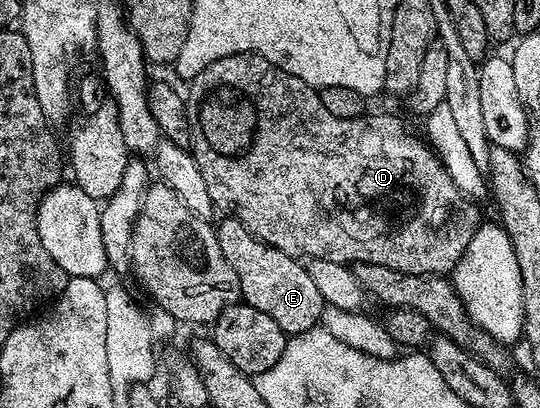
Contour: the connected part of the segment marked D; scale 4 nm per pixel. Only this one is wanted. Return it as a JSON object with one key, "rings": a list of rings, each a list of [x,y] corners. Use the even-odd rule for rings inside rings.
{"rings":[[[236,53],[233,57],[223,57],[206,67],[197,75],[186,89],[188,106],[188,126],[190,139],[187,148],[196,160],[198,171],[202,171],[202,179],[206,179],[206,191],[210,191],[210,199],[217,210],[228,209],[231,216],[238,218],[260,241],[274,246],[278,251],[289,253],[300,259],[321,257],[339,265],[351,266],[353,263],[378,263],[382,267],[390,267],[394,271],[402,271],[406,275],[448,275],[455,269],[458,259],[466,251],[474,232],[468,226],[472,213],[468,209],[452,209],[460,201],[461,190],[453,185],[448,170],[435,156],[428,154],[428,149],[412,133],[404,130],[404,125],[396,117],[388,113],[372,113],[354,119],[338,119],[322,107],[319,92],[307,85],[302,79],[282,71],[266,58],[256,53]],[[416,217],[425,217],[432,225],[416,225]]]}

